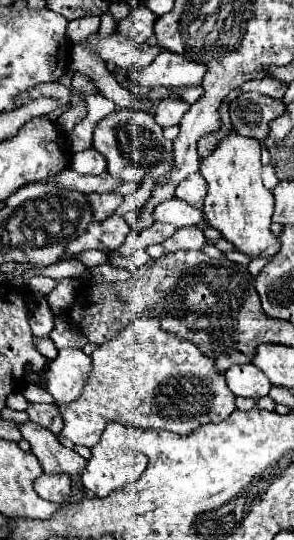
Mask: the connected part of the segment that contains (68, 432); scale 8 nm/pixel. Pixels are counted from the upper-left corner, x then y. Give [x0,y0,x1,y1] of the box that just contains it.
[60,319,236,449]

